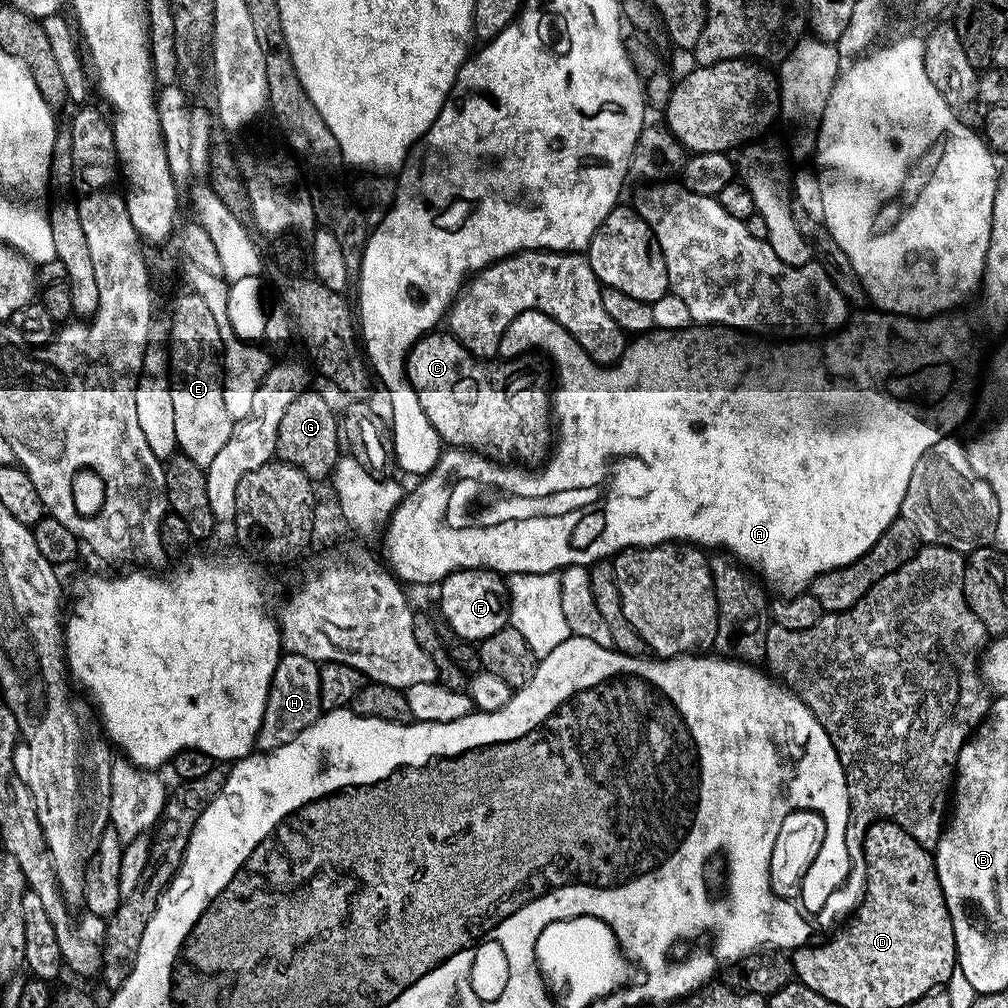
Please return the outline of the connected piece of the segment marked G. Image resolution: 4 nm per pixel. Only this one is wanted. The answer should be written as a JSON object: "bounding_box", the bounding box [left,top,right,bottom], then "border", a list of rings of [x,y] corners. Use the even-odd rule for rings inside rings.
{"bounding_box":[276,390,342,482],"border":[[[305,390],[290,402],[286,414],[282,414],[282,422],[278,422],[278,438],[276,439],[276,456],[290,466],[302,470],[309,480],[319,482],[333,475],[336,464],[342,455],[342,424],[338,412],[320,392]]]}

